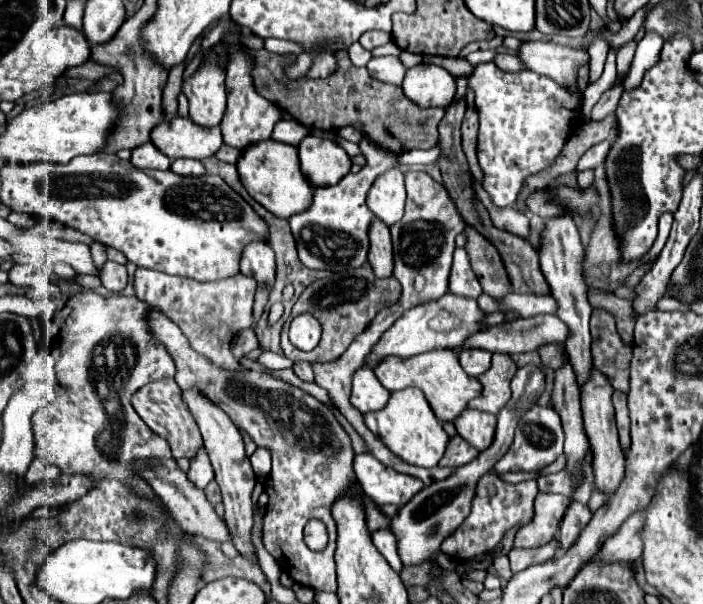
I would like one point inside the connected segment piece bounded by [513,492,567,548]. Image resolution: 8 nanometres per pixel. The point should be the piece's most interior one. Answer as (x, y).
(549, 508)

